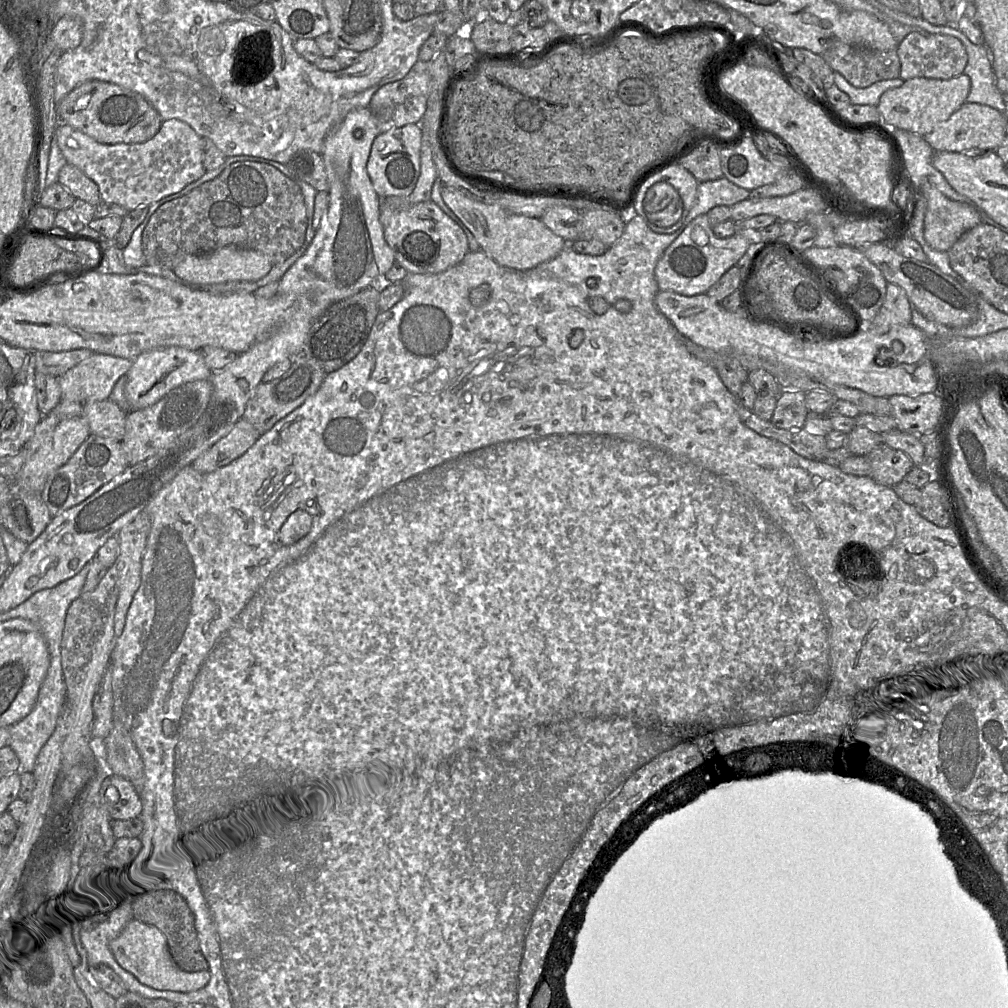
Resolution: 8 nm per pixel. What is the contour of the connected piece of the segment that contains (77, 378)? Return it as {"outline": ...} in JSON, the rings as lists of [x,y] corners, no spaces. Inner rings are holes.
{"outline":[[[94,353],[58,377],[61,400],[86,404],[109,399],[116,382],[131,365],[126,358]]]}

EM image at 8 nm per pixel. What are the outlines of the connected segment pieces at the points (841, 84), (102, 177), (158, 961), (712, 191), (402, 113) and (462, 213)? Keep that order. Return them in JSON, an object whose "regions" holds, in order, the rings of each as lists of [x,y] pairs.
{"regions":[[[[834,71],[834,83],[851,99],[852,104],[877,106],[880,97],[891,88],[899,87],[904,80],[901,78],[882,80],[866,88],[856,88],[850,84],[840,73]]],[[[164,120],[158,133],[150,140],[136,144],[102,144],[67,124],[59,124],[55,138],[66,163],[81,170],[99,188],[102,203],[118,204],[128,212],[139,206],[148,206],[162,198],[181,191],[199,179],[206,170],[203,167],[203,138],[181,120]]],[[[135,919],[109,942],[109,949],[121,968],[132,974],[141,984],[156,990],[192,992],[205,987],[210,980],[209,970],[186,972],[174,962],[164,934],[155,926]]],[[[725,176],[713,181],[700,182],[697,188],[697,199],[689,211],[685,226],[699,215],[706,215],[715,206],[733,206],[749,199],[750,190],[739,187]]],[[[418,62],[401,80],[380,87],[372,96],[368,106],[377,120],[379,133],[407,124],[418,124],[425,113],[429,93],[430,75],[427,71],[427,64]]],[[[445,185],[441,188],[441,196],[446,205],[474,235],[481,250],[501,266],[529,270],[555,258],[566,246],[566,241],[554,234],[541,219],[513,214],[499,205],[470,199]]]]}

